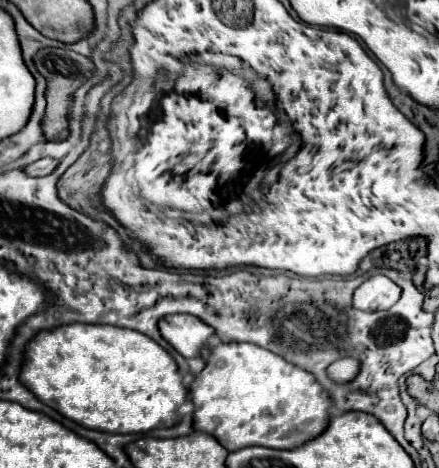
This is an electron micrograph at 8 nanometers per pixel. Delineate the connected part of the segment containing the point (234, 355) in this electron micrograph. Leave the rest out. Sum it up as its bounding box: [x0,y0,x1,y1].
[189,342,333,452]

